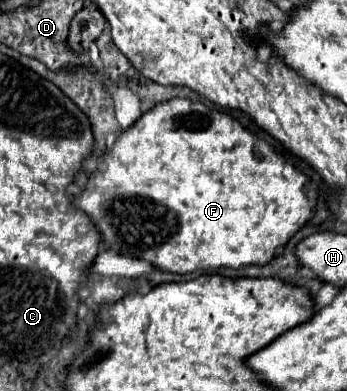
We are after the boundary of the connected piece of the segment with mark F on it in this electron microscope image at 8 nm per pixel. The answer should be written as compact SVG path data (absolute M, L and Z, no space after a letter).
M169 99L169 101L163 101L155 107L151 107L149 111L145 111L137 123L133 123L129 129L121 131L119 141L115 141L115 145L111 145L111 149L107 149L107 153L103 155L103 163L105 163L105 171L95 169L95 173L91 173L87 177L83 191L73 197L73 205L91 217L93 225L101 233L101 243L105 249L113 249L127 257L143 259L143 261L151 263L155 269L169 271L169 273L191 273L195 269L207 269L207 267L239 269L239 267L253 265L253 263L265 265L273 259L275 249L279 245L285 245L287 239L313 217L313 209L315 209L315 201L317 201L317 189L311 187L311 181L307 179L307 175L297 171L287 157L279 155L267 141L255 137L239 121L231 119L217 107L211 109L203 103L193 103L191 99Z

